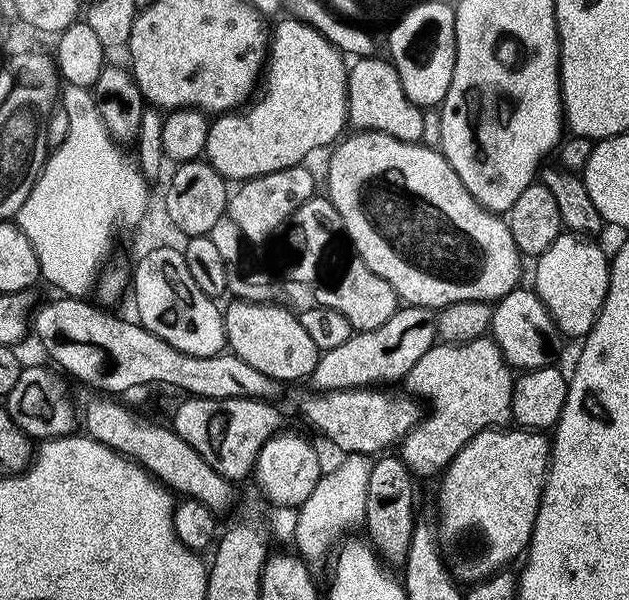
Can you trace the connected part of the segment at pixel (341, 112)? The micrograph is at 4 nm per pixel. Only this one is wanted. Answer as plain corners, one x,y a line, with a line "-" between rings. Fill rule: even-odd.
283,16
273,26
261,89
242,108
218,115
208,125
205,161
223,179
238,184
306,163
314,150
338,143
348,125
348,69
344,55
321,32

